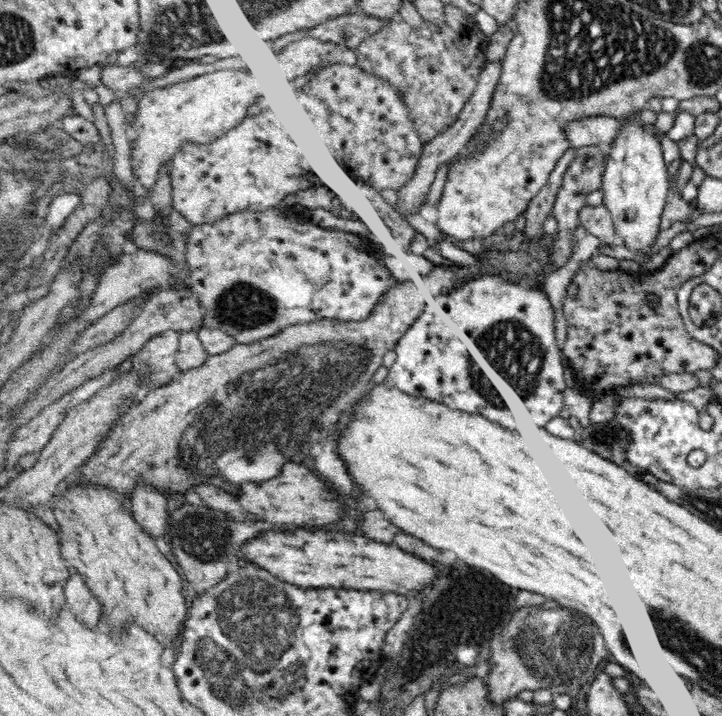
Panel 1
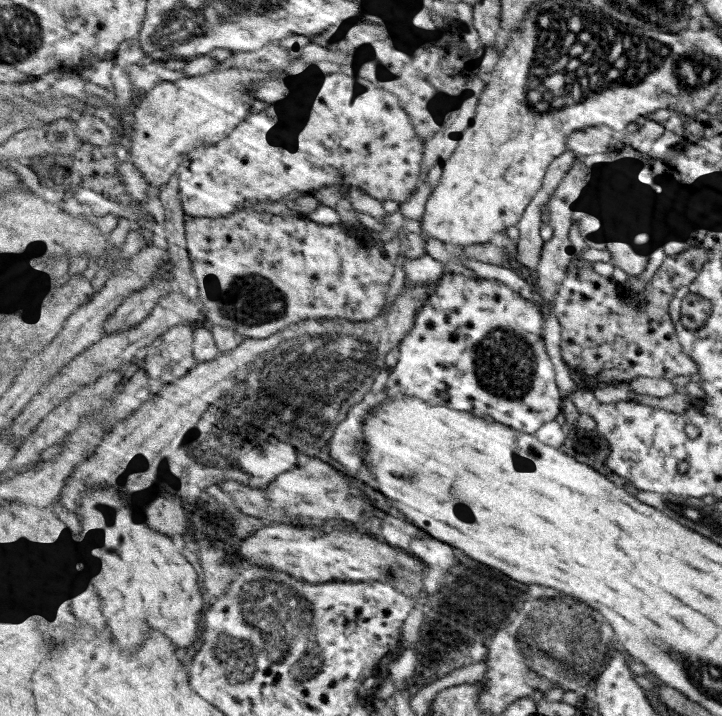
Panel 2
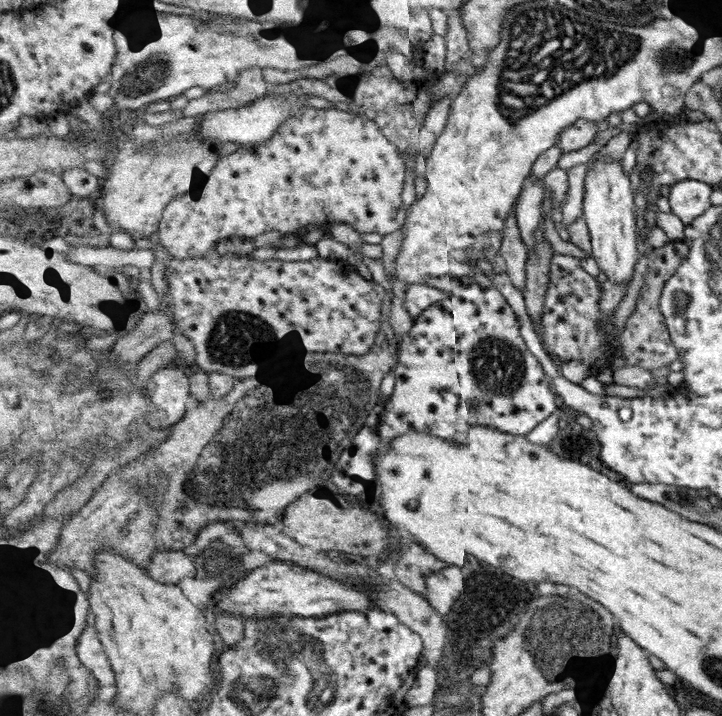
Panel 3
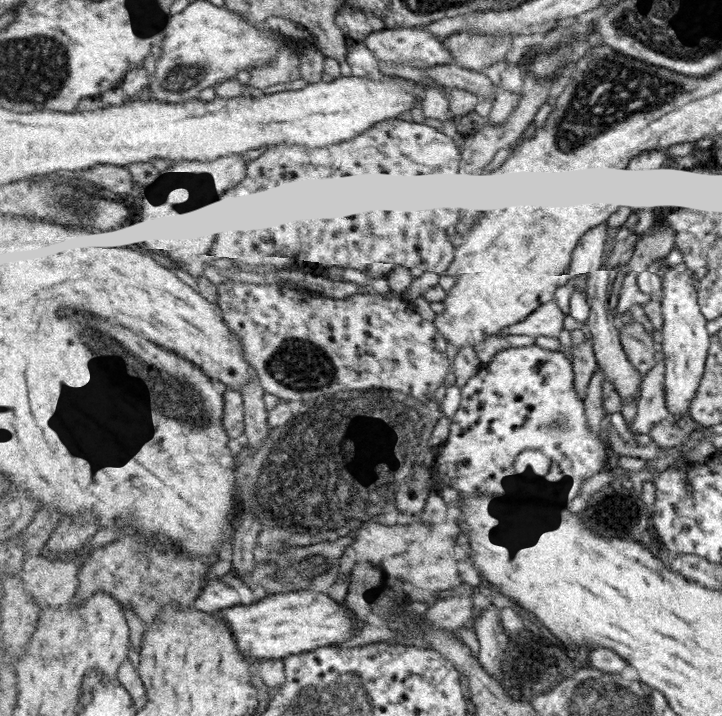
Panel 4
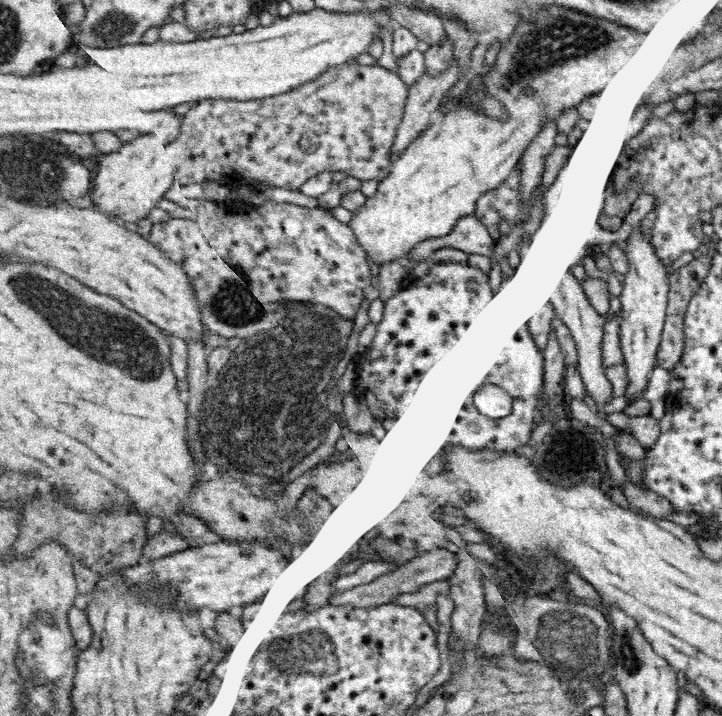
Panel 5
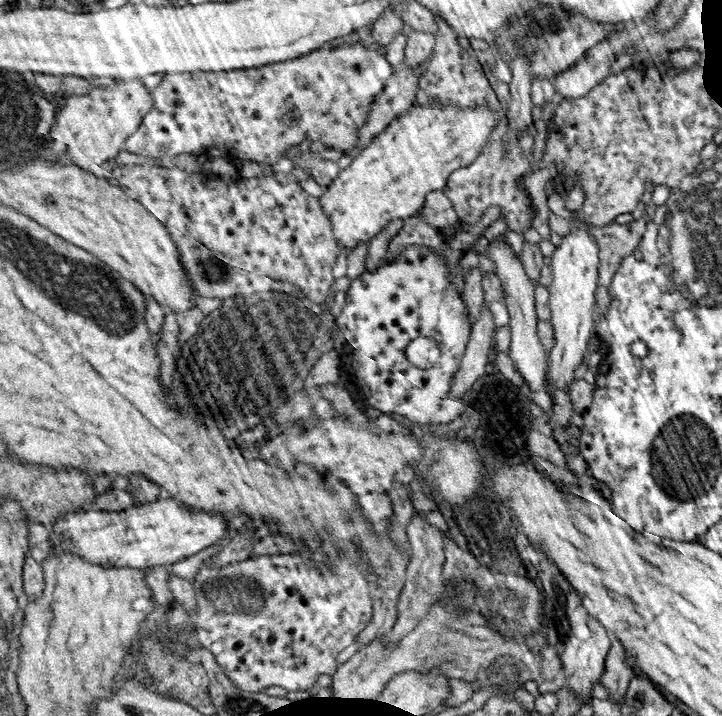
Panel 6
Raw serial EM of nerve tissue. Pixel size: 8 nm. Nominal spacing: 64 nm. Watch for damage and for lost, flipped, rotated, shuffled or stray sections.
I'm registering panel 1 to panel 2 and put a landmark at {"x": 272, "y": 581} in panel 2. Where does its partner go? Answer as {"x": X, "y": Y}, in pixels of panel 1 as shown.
{"x": 258, "y": 590}

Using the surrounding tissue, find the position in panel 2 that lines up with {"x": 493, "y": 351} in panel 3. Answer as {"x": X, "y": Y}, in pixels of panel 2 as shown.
{"x": 503, "y": 349}

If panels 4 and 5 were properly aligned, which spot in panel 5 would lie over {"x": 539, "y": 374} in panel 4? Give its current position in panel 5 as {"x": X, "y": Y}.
{"x": 466, "y": 289}

